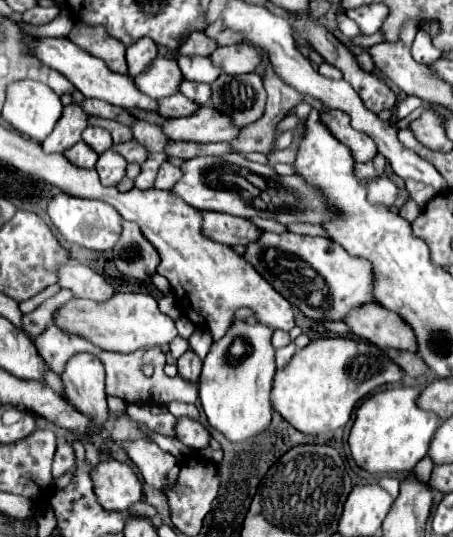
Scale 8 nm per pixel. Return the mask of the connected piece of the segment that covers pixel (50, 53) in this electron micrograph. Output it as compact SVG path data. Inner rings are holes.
M36 38L34 54L46 66L50 66L50 68L58 70L60 74L64 74L66 78L70 78L70 82L86 98L98 98L98 100L104 100L104 102L110 102L110 104L122 106L122 108L134 108L136 106L136 108L156 110L156 100L152 100L146 94L142 94L136 88L132 76L124 76L124 74L116 74L116 72L108 70L104 60L88 54L86 50L80 50L74 42L70 42L70 38Z

